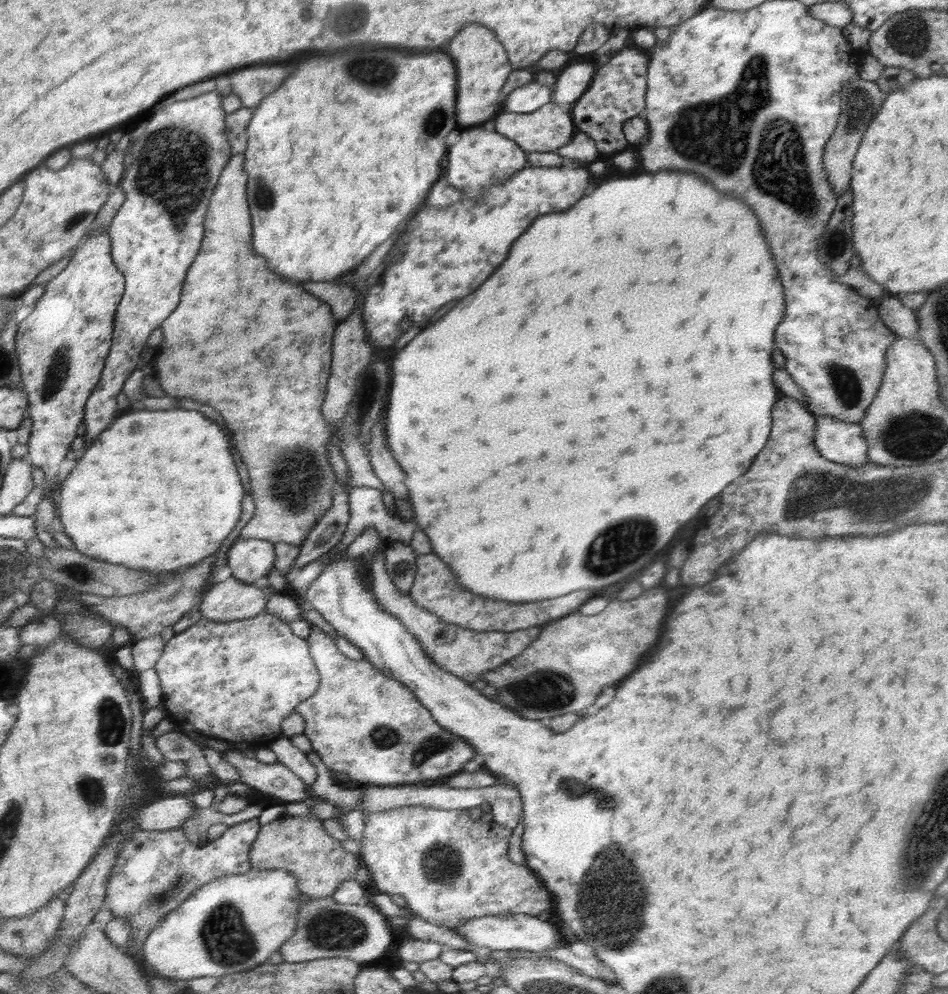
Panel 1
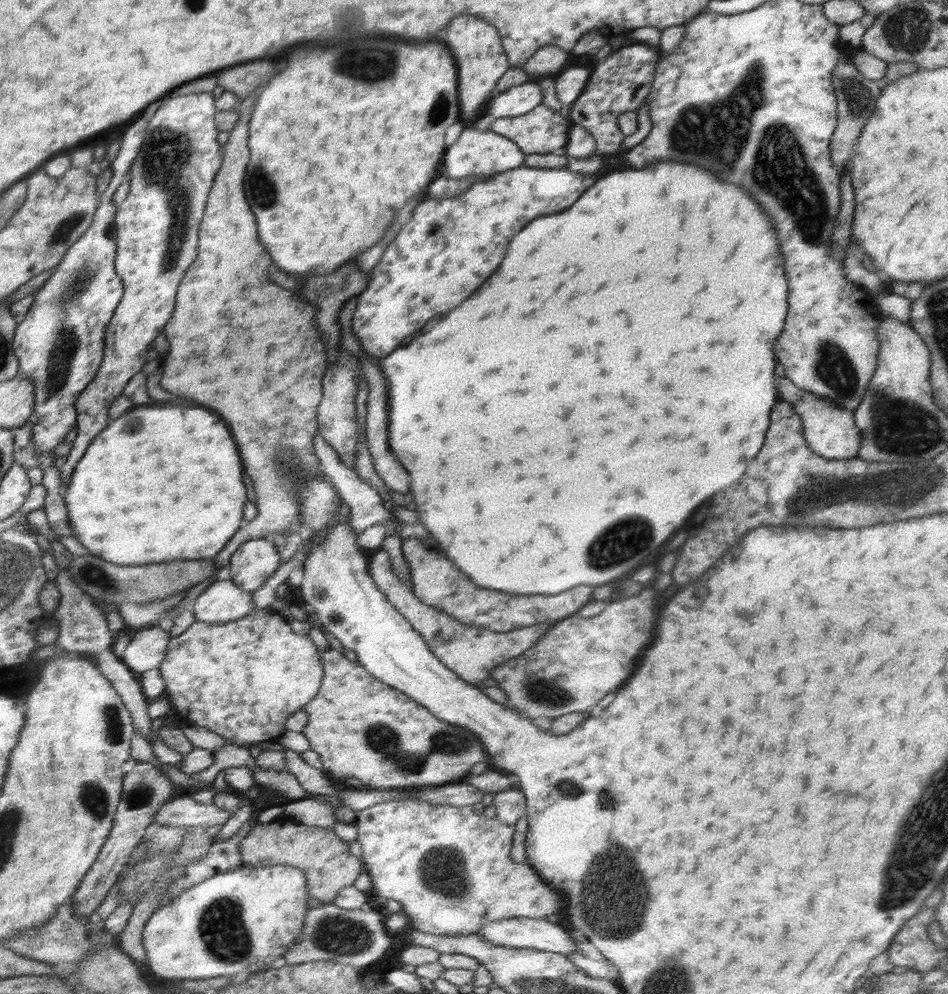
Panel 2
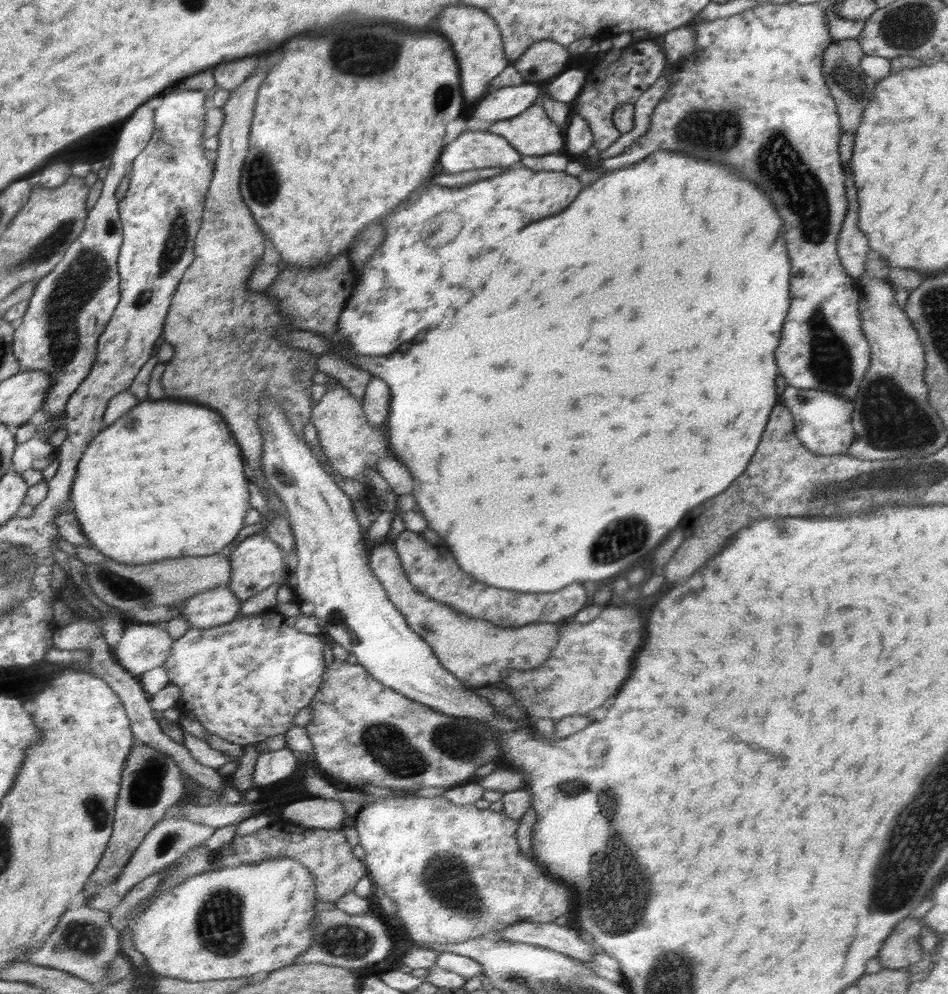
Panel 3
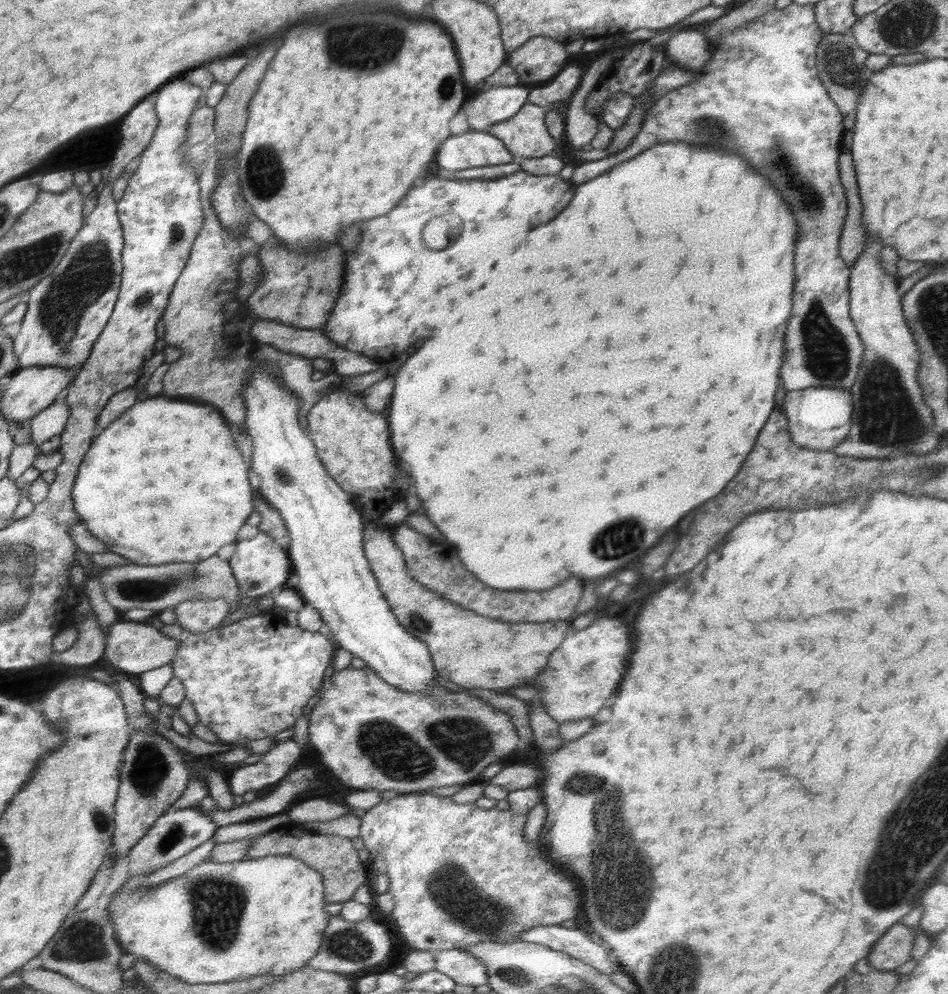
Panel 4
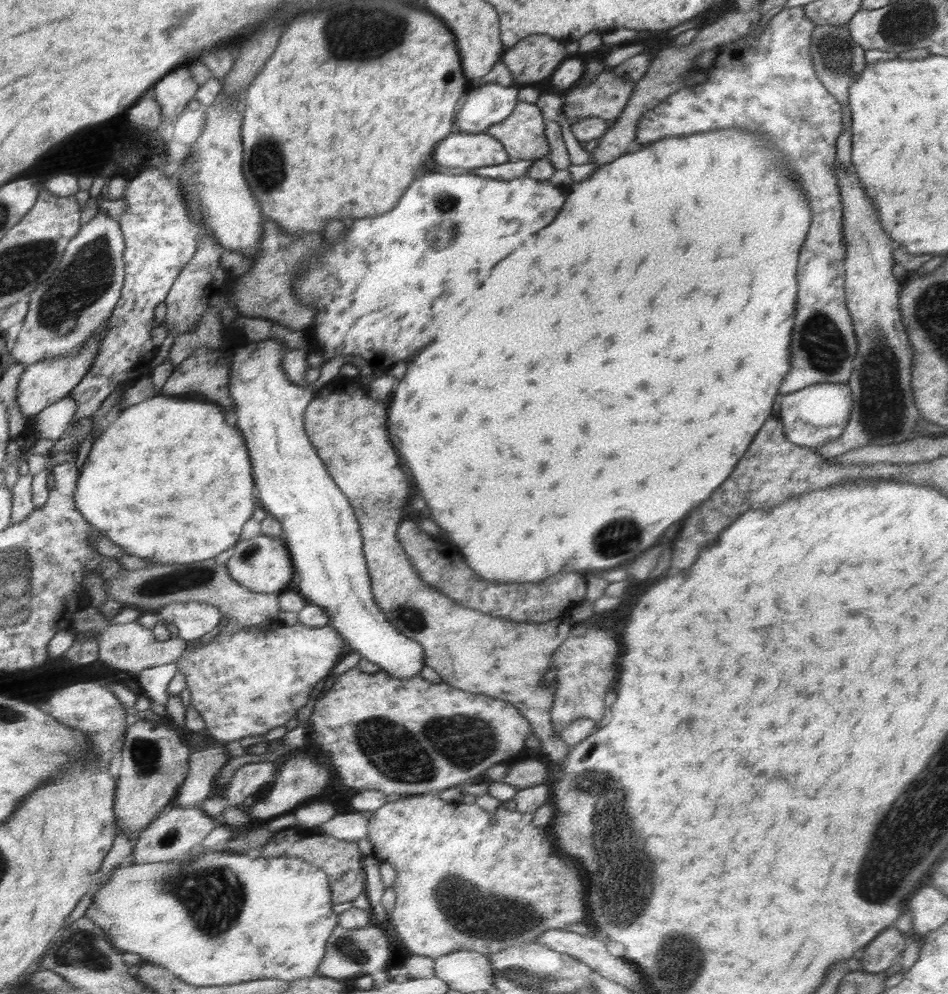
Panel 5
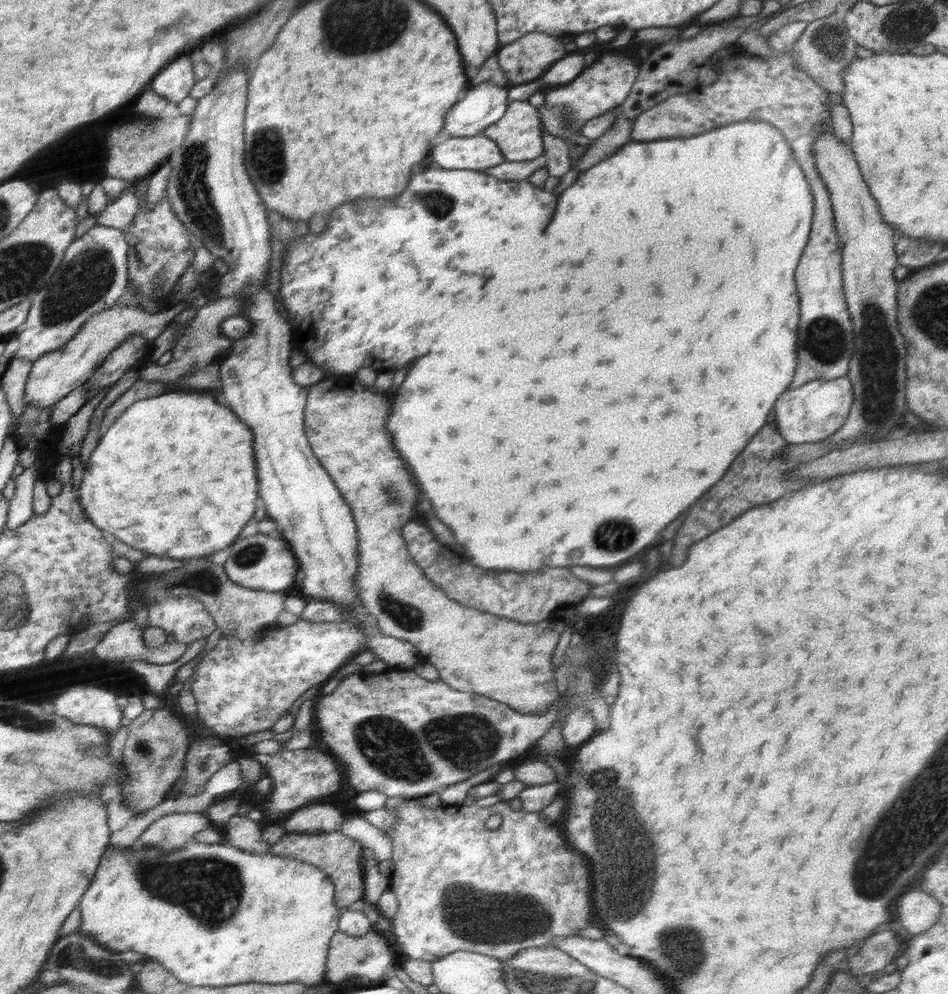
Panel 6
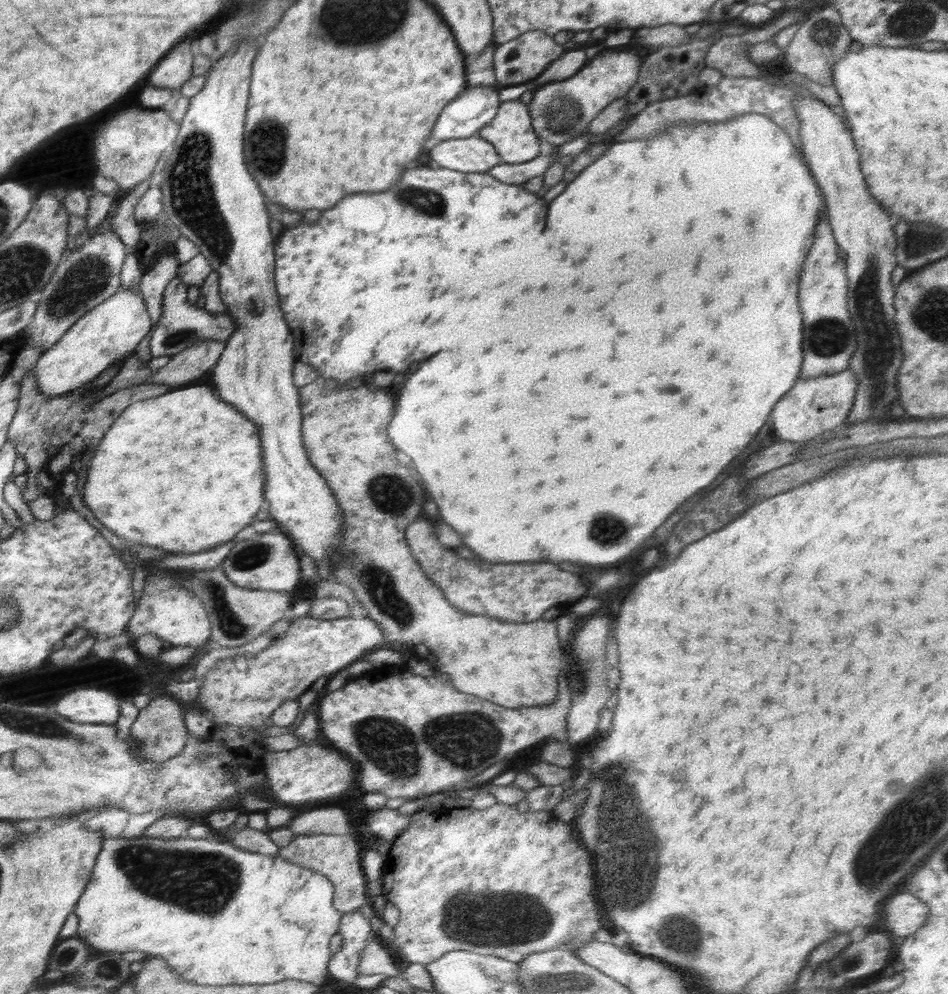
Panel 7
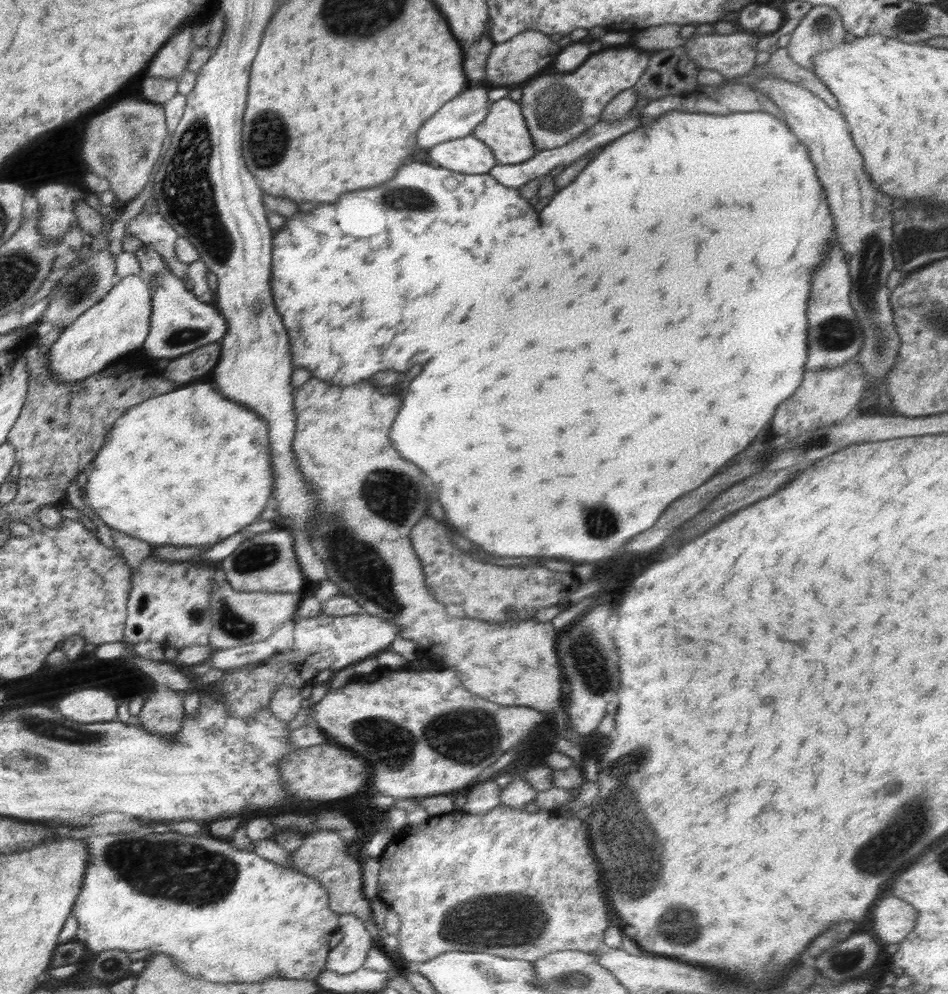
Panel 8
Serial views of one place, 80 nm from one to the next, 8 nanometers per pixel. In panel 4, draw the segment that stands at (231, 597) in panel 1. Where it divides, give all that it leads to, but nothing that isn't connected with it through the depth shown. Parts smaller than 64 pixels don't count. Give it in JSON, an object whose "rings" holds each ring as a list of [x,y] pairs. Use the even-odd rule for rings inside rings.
{"rings":[[[224,599],[192,600],[174,608],[176,623],[189,634],[202,634],[219,627],[233,607]]]}

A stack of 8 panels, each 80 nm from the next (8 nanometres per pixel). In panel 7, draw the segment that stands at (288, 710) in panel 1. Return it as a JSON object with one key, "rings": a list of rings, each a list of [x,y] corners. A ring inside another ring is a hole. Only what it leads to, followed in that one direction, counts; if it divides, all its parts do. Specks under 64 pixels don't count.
{"rings":[[[300,618],[294,621],[282,639],[255,656],[236,656],[223,660],[208,671],[196,700],[213,724],[234,728],[261,728],[271,722],[271,714],[284,701],[294,701],[320,676],[333,676],[355,661],[381,648],[386,642],[382,629],[367,618],[320,620]]]}

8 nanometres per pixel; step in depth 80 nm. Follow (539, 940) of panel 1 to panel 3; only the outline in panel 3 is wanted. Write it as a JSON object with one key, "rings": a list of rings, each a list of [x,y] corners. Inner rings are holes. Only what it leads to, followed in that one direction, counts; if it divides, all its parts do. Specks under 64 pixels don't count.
{"rings":[[[517,922],[497,933],[502,935],[504,941],[541,946],[583,962],[592,961],[598,948],[582,940],[579,930],[553,922]]]}

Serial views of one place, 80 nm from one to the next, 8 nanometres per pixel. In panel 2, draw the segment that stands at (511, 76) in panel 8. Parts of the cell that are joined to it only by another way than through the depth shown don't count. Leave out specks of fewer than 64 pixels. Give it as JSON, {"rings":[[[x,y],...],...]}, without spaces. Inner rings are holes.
{"rings":[[[541,46],[520,66],[527,74],[528,81],[538,82],[545,76],[560,74],[567,65],[569,51],[559,46]]]}

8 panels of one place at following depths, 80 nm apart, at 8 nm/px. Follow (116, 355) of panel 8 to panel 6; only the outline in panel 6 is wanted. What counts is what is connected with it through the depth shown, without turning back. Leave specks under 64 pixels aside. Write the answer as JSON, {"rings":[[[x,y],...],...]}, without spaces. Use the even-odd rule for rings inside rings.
{"rings":[[[120,300],[116,301],[114,305],[107,306],[103,312],[90,318],[79,330],[79,333],[76,333],[75,337],[63,348],[43,354],[42,357],[33,362],[26,380],[24,401],[28,405],[40,408],[55,405],[72,390],[86,384],[92,374],[100,369],[105,358],[119,344],[123,344],[129,336],[137,334],[151,343],[158,335],[162,334],[162,331],[176,315],[187,308],[186,306],[185,301],[180,301],[174,306],[167,306],[163,311],[153,314],[134,305],[123,305]]]}

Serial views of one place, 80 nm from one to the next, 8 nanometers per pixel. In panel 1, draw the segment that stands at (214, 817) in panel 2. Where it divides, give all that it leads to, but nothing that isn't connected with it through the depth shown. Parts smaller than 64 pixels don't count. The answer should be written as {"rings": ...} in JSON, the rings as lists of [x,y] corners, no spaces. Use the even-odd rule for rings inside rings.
{"rings":[[[181,795],[158,797],[147,802],[135,816],[138,830],[168,830],[182,826],[196,813],[193,801]]]}

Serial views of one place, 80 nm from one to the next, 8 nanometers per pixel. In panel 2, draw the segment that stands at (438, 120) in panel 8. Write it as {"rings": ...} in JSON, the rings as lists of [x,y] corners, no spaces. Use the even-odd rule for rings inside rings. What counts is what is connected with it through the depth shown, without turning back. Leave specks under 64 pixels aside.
{"rings":[[[528,81],[524,84],[513,86],[503,93],[493,97],[483,116],[488,116],[490,120],[478,120],[474,122],[474,126],[478,130],[488,130],[490,122],[494,123],[498,118],[522,116],[534,110],[536,106],[542,105],[542,91],[538,82]]]}

